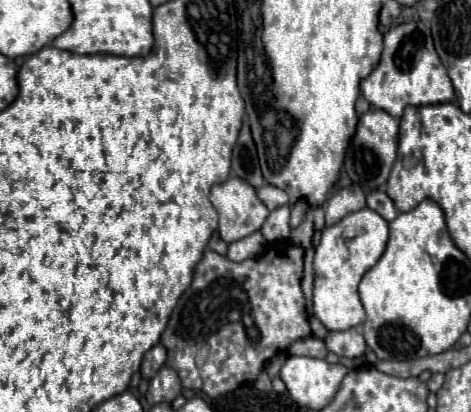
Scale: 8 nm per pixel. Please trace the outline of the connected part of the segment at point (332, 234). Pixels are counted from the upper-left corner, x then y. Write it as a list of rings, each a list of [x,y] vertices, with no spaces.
[[[363,208],[357,214],[349,214],[341,222],[323,230],[313,260],[313,314],[323,322],[327,330],[349,330],[365,322],[365,310],[359,302],[357,286],[363,274],[373,268],[385,252],[389,236],[387,226],[387,220],[383,220],[377,212]]]

